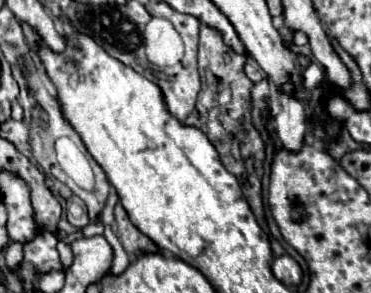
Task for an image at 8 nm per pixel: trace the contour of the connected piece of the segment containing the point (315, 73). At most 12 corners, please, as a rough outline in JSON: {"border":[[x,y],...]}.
{"border":[[311,62],[303,72],[303,84],[313,90],[323,80],[321,66]]}

